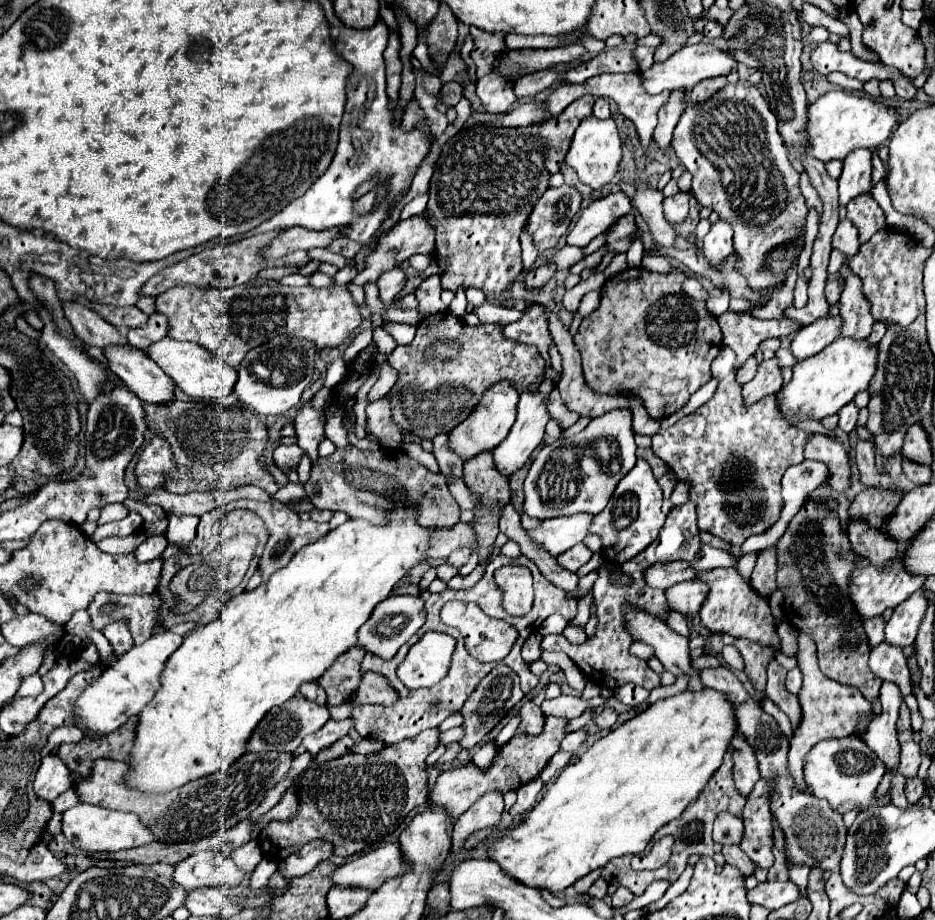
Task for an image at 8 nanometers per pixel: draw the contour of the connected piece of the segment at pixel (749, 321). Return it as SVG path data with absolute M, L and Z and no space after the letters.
M722 313L716 317L724 345L736 353L736 371L758 351L758 345L772 337L786 337L802 329L802 323L792 319L772 319L760 321L754 319L750 313Z

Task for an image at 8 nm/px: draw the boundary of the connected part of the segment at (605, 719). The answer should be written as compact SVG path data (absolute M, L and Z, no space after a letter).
M602 709L602 713L596 717L596 725L604 731L610 731L618 721L618 713L614 709Z

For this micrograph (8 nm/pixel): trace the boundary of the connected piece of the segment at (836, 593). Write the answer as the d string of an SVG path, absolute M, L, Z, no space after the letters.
M808 501L778 539L776 555L778 589L784 593L784 615L792 627L816 641L820 671L828 679L858 687L868 701L876 701L882 679L872 675L868 667L870 645L862 619L848 603L848 579L858 555L852 555L848 537L840 529L838 515L824 505Z

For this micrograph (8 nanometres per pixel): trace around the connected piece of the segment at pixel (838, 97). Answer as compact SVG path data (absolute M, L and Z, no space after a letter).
M830 91L818 97L816 103L808 105L808 123L806 123L808 151L806 153L826 163L832 159L842 161L850 151L858 147L878 149L878 145L892 135L898 123L898 117L900 117L898 111L888 109L882 103L872 101L868 97L858 97L846 91Z

